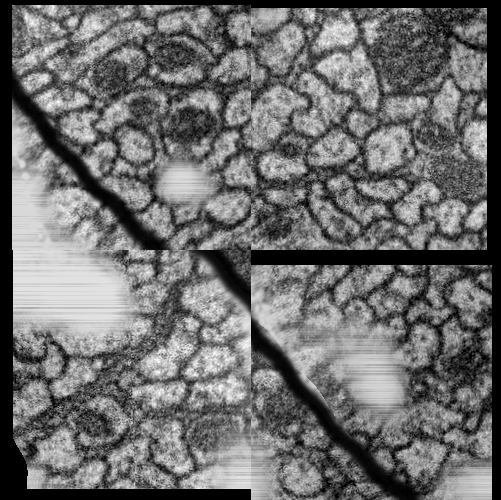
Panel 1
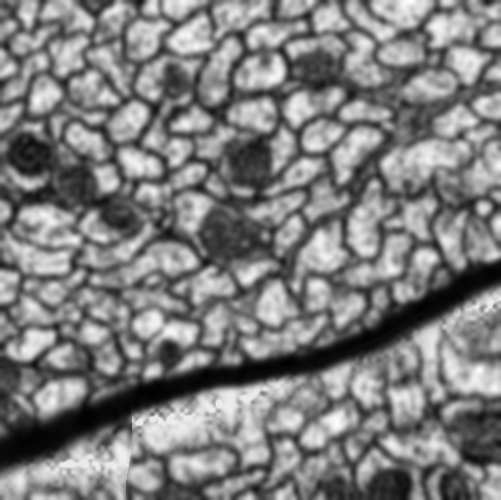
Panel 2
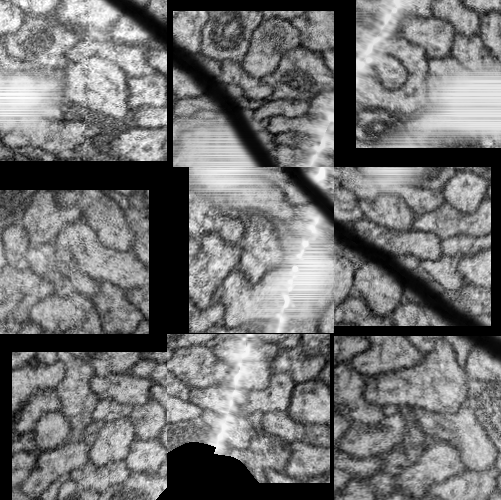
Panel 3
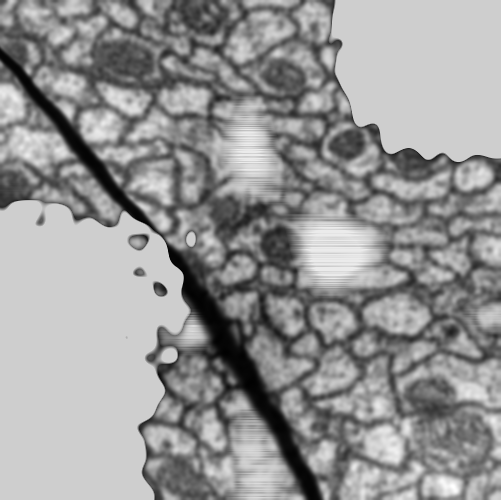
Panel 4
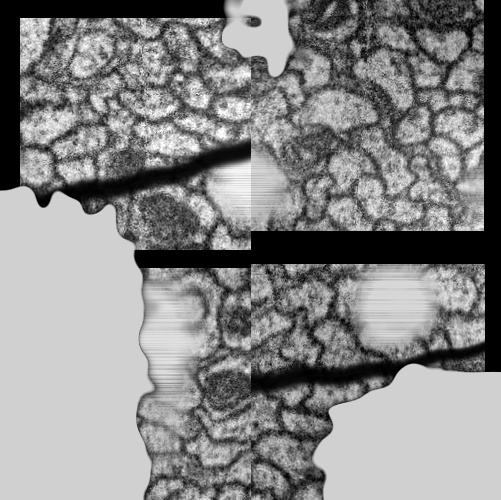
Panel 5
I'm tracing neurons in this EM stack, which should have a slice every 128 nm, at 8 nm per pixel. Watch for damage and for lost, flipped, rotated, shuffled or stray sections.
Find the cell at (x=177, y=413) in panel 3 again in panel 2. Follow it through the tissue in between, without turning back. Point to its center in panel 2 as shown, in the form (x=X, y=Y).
(x=341, y=418)

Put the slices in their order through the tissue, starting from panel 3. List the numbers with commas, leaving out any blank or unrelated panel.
3, 4, 5, 1, 2

